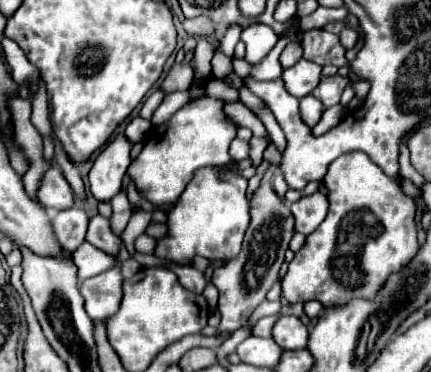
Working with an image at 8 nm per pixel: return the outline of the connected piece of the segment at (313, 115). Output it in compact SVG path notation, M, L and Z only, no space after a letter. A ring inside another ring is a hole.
M304 96L300 100L300 116L310 128L314 128L318 124L318 120L322 118L322 112L324 112L324 104L320 100L316 100L314 96Z

